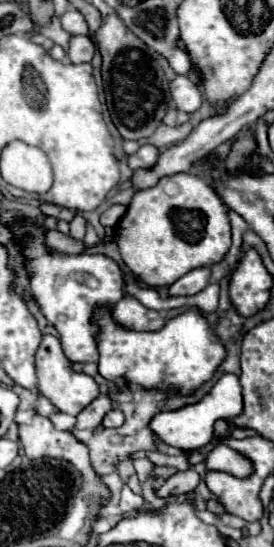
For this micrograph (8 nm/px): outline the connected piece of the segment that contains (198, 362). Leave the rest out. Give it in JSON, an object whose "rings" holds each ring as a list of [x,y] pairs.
{"rings":[[[100,310],[94,316],[100,324],[100,360],[98,370],[104,378],[118,382],[126,378],[142,388],[176,388],[180,394],[190,394],[212,378],[220,362],[226,358],[226,350],[218,338],[210,332],[200,312],[184,312],[166,322],[158,332],[134,332],[120,328],[112,322],[108,310]]]}

